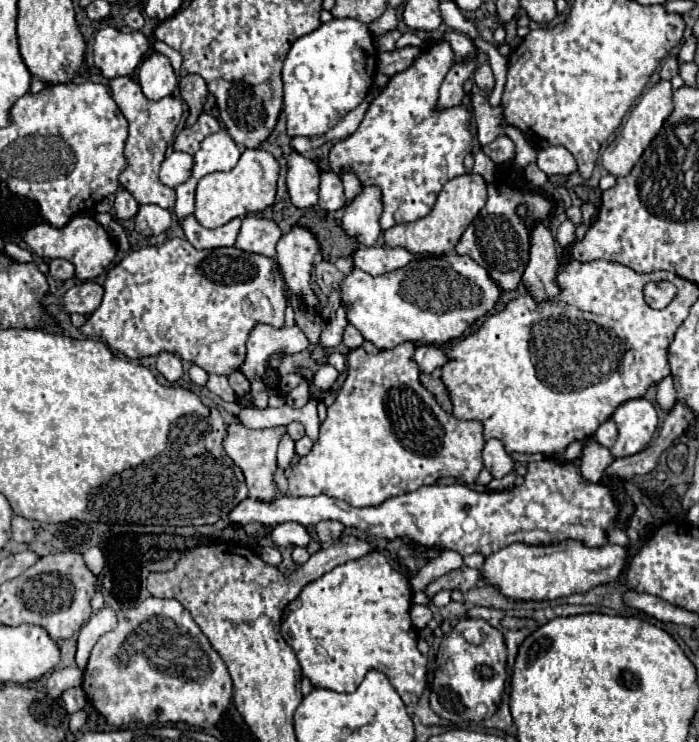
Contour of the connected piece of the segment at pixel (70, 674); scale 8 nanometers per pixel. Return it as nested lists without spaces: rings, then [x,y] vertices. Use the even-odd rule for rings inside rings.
[[[79,668],[53,670],[47,680],[47,692],[53,698],[61,698],[61,694],[73,686],[79,686]]]

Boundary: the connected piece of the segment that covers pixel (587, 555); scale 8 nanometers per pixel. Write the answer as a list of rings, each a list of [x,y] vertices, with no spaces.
[[[565,540],[551,546],[511,544],[485,558],[485,564],[481,566],[481,576],[483,584],[497,588],[497,592],[511,602],[543,602],[585,592],[599,584],[615,582],[625,568],[625,560],[627,548],[615,544],[605,544],[601,548],[587,548],[575,540]]]

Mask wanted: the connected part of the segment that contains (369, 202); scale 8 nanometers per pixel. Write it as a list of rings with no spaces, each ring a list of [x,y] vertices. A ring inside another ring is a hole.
[[[363,186],[361,194],[357,194],[345,208],[343,208],[343,230],[357,238],[363,246],[373,246],[381,234],[379,218],[383,212],[381,190],[379,186]]]

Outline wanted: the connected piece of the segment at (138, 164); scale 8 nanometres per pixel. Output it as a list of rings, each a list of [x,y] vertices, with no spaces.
[[[129,76],[109,80],[107,86],[109,86],[109,92],[111,92],[111,98],[117,102],[119,110],[123,112],[123,116],[129,122],[129,138],[127,138],[127,144],[125,144],[127,166],[119,174],[119,184],[125,190],[129,190],[139,204],[157,204],[161,208],[173,210],[175,190],[167,188],[159,180],[159,166],[165,158],[167,144],[173,140],[175,128],[177,128],[177,124],[183,116],[181,100],[175,98],[175,96],[167,96],[159,102],[151,102],[143,96],[139,84]]]

